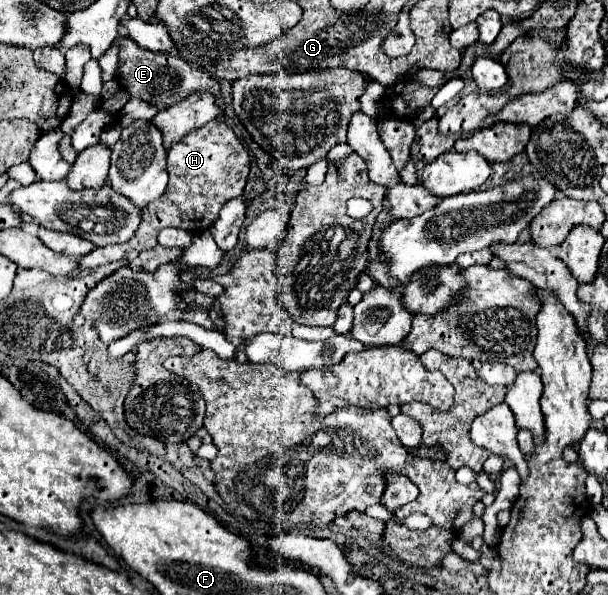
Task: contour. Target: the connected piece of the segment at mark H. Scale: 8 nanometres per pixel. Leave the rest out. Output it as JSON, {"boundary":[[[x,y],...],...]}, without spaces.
{"boundary":[[[220,117],[212,119],[204,127],[198,127],[190,131],[190,135],[182,137],[178,143],[170,145],[168,149],[168,187],[156,199],[142,211],[142,225],[138,227],[136,235],[124,243],[124,245],[106,245],[96,247],[90,255],[84,255],[80,259],[80,267],[100,267],[110,261],[120,259],[136,259],[140,251],[156,247],[158,231],[164,227],[178,227],[190,233],[210,229],[214,225],[214,219],[218,219],[218,213],[226,199],[238,197],[244,193],[244,185],[250,173],[250,157],[242,143],[238,141],[236,133],[228,127],[228,123]]]}

